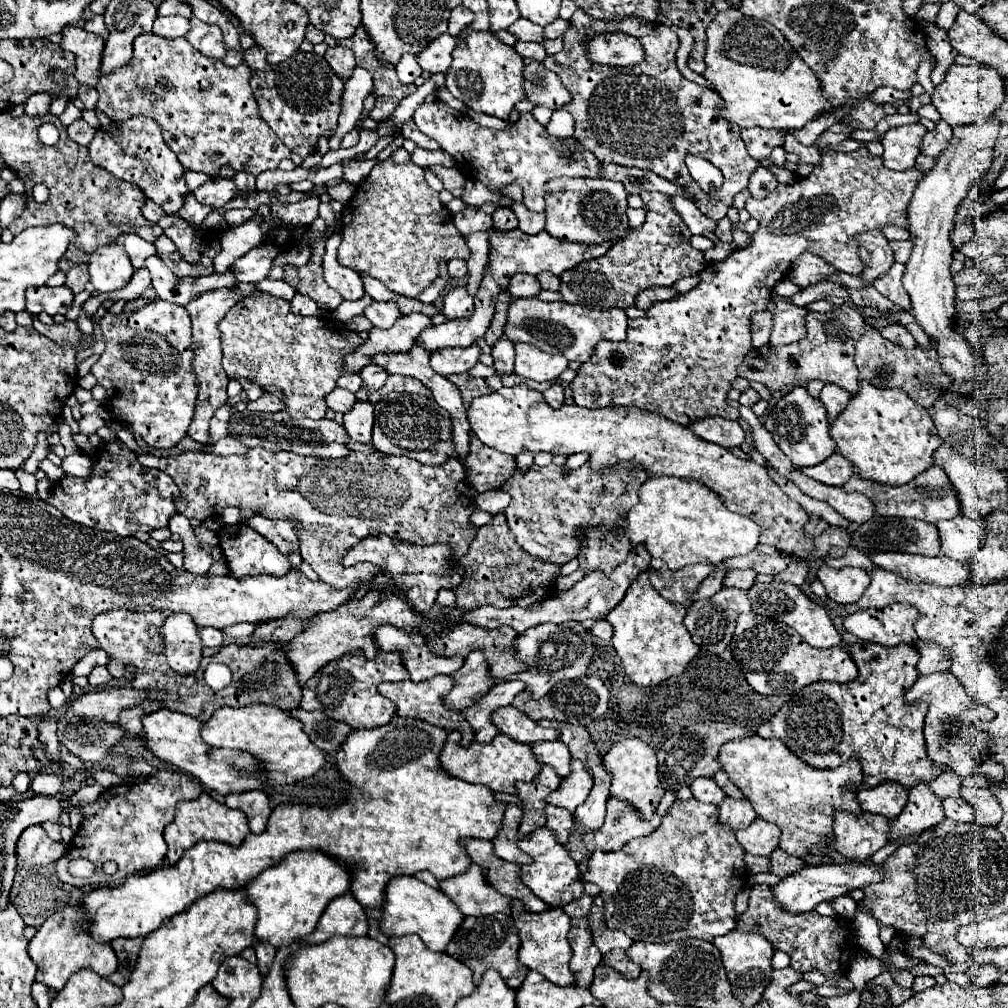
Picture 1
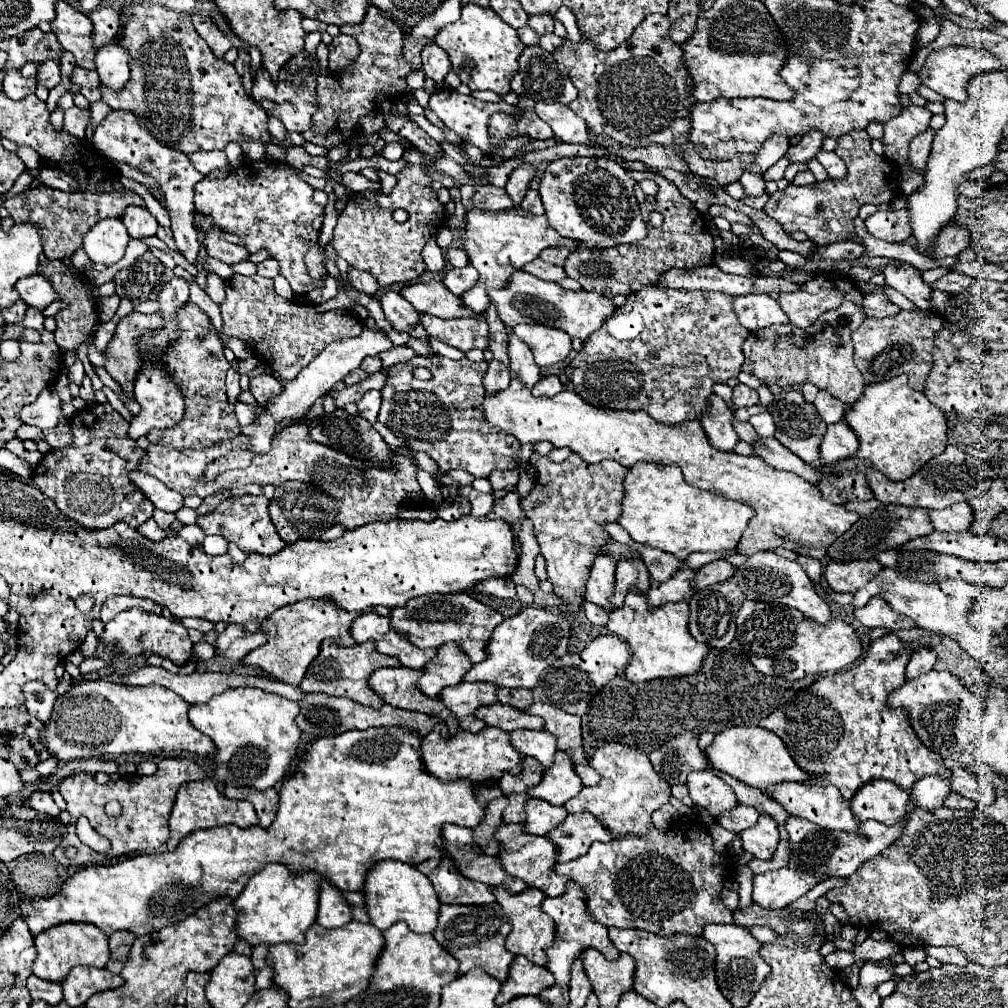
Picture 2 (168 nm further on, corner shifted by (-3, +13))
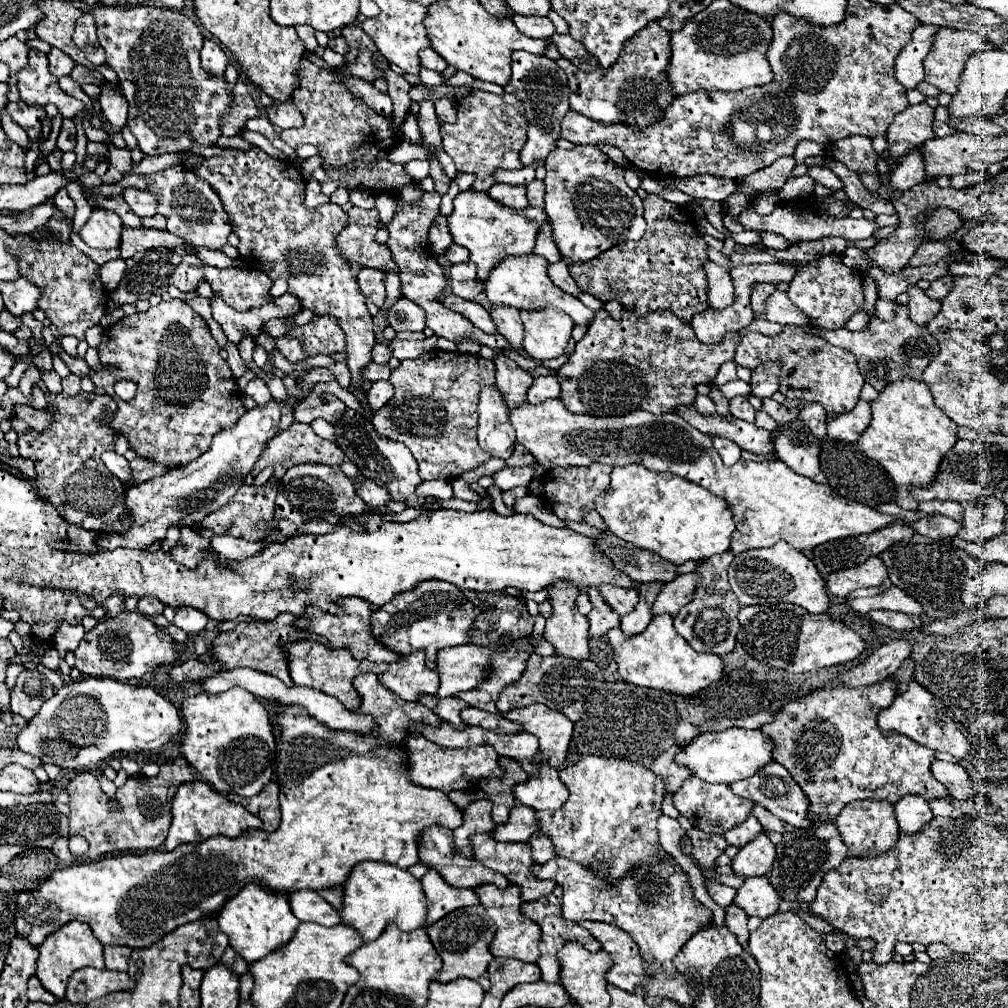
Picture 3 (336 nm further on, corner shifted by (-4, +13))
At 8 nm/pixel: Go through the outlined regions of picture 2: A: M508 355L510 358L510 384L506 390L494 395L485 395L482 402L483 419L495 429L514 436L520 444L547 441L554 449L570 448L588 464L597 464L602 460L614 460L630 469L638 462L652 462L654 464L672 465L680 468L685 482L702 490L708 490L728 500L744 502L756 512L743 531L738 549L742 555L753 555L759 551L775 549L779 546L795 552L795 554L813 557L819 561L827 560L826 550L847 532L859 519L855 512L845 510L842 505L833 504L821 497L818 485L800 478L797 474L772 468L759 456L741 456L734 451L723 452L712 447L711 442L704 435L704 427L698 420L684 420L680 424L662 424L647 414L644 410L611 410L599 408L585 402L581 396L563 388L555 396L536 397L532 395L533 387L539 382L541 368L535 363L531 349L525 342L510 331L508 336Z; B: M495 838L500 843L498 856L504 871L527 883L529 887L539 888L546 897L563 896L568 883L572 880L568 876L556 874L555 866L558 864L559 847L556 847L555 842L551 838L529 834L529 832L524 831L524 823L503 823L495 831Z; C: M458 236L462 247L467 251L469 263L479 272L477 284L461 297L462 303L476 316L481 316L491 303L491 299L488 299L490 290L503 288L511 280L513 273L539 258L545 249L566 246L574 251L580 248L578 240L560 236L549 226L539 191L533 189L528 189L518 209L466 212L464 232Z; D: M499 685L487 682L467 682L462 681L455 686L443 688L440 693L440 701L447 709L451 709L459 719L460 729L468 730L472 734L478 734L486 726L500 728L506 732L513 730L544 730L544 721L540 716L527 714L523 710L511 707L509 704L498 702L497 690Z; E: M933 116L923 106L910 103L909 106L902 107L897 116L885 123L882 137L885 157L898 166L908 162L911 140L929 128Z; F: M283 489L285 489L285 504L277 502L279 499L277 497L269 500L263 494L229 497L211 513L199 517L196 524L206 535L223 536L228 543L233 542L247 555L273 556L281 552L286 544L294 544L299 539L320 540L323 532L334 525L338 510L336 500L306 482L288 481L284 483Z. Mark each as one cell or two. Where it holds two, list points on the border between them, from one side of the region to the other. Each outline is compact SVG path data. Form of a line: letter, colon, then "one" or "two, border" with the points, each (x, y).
A: one
B: one
C: two, border (518, 209), (526, 213), (543, 215)
D: two, border (497, 701), (482, 705), (474, 712), (485, 724)
E: one
F: two, border (270, 500), (267, 504), (268, 514), (278, 535), (286, 543)

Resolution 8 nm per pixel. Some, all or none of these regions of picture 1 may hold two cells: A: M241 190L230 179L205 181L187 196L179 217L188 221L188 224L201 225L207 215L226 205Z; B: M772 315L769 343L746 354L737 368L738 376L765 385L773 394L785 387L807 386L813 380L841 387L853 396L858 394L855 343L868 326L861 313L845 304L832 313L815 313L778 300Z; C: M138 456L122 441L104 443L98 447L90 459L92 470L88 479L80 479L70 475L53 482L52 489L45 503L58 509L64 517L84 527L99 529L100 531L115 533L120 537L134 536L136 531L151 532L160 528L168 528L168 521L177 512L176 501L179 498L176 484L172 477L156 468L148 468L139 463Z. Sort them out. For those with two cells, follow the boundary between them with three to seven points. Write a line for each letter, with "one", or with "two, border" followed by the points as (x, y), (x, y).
A: two, border (191, 194), (202, 202), (214, 209)
B: two, border (809, 312), (805, 317), (806, 334), (803, 338), (787, 344), (775, 346), (768, 344)
C: one

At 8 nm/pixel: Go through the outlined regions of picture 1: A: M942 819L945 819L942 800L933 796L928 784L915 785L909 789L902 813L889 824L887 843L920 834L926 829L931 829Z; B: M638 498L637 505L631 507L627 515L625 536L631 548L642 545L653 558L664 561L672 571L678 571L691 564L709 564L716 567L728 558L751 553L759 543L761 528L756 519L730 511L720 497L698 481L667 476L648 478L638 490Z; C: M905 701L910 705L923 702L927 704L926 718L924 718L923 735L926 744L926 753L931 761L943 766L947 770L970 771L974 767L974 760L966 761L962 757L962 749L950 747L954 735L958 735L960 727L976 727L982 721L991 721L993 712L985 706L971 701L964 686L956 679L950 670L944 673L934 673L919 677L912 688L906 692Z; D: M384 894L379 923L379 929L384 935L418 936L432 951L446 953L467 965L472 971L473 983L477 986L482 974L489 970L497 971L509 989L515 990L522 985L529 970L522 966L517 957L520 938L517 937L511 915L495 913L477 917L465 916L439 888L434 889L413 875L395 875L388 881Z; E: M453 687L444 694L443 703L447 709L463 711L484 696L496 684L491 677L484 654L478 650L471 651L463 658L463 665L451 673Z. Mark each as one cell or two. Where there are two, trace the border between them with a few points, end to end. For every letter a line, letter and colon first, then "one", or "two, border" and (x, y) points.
A: one
B: one
C: one
D: two, border (465, 916), (459, 922), (450, 940), (444, 946), (443, 951)
E: one

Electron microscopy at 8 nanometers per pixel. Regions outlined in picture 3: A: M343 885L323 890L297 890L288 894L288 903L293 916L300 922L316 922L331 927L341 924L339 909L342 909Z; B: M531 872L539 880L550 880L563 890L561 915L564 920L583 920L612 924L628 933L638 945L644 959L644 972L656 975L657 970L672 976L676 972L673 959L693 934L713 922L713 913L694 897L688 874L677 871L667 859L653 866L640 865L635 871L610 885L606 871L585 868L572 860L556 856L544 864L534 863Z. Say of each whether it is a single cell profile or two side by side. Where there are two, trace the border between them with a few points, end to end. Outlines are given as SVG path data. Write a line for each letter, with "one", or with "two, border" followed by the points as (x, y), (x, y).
A: two, border (319, 891), (328, 902), (338, 910)
B: one

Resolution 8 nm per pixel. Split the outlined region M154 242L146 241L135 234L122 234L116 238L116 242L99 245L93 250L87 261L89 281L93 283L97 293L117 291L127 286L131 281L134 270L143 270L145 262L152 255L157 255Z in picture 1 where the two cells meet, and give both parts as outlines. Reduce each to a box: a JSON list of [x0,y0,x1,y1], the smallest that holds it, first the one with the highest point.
[[116,233,157,270],[87,243,134,293]]

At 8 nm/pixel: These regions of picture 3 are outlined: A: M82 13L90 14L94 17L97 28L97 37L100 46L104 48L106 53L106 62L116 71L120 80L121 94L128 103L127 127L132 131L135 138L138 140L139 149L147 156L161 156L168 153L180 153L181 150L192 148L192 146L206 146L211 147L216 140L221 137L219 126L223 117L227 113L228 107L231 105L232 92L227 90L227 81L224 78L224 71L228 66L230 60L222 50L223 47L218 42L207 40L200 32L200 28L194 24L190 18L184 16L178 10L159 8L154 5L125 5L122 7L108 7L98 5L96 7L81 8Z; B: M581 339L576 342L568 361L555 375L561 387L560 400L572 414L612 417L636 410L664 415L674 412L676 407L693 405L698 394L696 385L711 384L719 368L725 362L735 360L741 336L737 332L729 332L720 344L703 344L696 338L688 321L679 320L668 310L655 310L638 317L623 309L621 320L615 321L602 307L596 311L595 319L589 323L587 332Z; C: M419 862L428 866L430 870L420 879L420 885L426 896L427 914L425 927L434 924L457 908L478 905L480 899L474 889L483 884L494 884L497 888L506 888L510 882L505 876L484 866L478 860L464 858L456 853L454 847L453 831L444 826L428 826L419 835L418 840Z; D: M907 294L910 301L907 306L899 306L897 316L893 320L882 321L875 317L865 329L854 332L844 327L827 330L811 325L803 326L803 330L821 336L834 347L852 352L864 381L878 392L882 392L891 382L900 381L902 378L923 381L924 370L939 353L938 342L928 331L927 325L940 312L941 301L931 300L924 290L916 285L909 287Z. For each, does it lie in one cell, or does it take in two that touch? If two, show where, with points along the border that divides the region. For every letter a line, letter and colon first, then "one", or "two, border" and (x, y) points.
A: two, border (205, 39), (199, 50), (199, 61), (207, 71), (213, 75), (223, 77)
B: one
C: two, border (430, 870), (434, 870), (449, 885), (454, 887), (471, 887), (473, 889)
D: two, border (907, 306), (909, 317), (920, 325), (926, 325)

